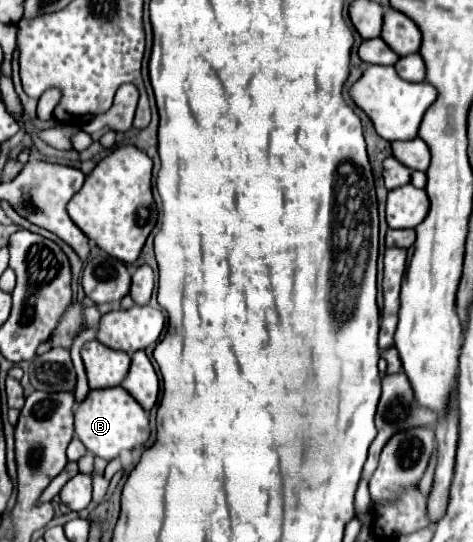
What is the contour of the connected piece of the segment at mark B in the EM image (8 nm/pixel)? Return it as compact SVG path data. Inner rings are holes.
M122 386L106 390L90 390L74 412L74 432L88 452L104 460L112 460L122 450L132 450L148 440L150 420L144 408Z

